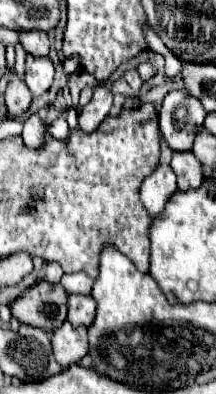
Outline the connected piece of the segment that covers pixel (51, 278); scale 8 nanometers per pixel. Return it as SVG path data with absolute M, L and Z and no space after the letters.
M45 264L45 272L43 272L43 280L45 282L57 284L61 280L61 276L63 276L61 266L57 266L57 264Z

